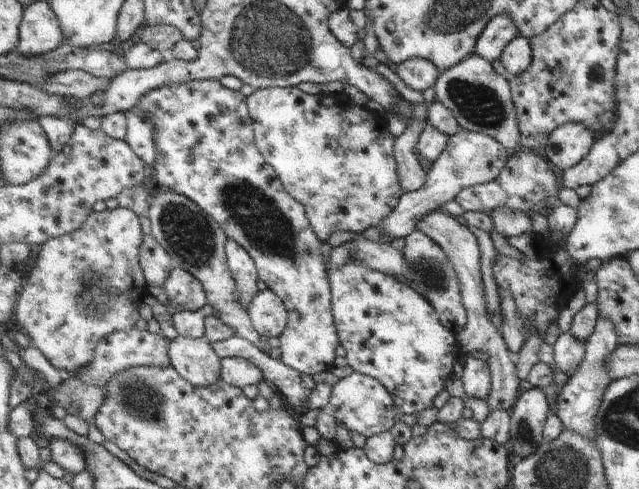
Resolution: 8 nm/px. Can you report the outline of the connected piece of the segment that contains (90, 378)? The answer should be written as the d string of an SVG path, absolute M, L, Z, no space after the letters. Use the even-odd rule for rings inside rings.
M128 327L122 331L112 331L106 335L106 339L98 341L98 347L94 349L94 359L86 365L82 365L76 371L68 371L64 379L76 379L84 385L90 387L100 387L106 389L112 379L116 379L120 373L130 371L130 369L140 369L140 367L160 367L160 369L170 369L172 359L170 359L170 345L172 341L162 333L150 333L148 329L138 329L138 327Z

